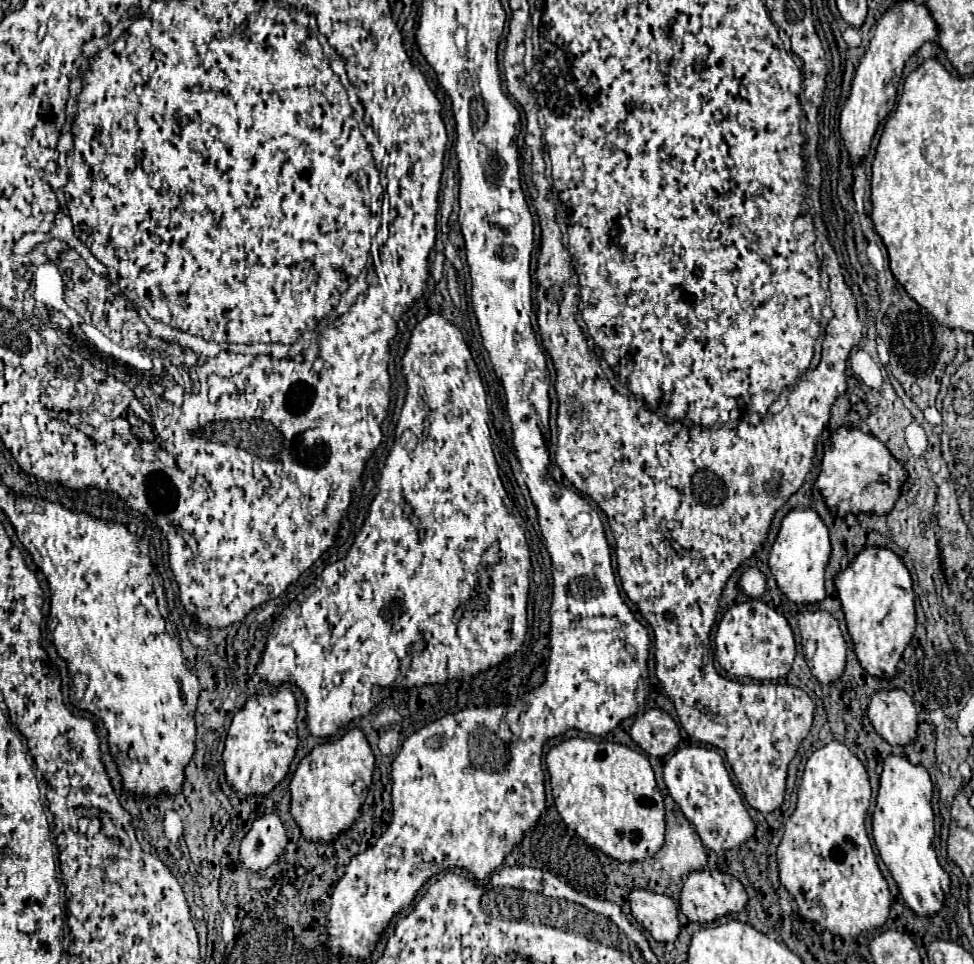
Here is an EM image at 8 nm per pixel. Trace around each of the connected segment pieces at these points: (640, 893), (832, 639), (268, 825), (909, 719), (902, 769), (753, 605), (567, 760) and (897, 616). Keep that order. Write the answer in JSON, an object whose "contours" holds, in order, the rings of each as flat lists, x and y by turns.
{"contours":[[[634,890,630,894,630,906,636,922,642,924,654,940,668,944,678,938,680,920,672,898,648,890]],[[824,610,804,612,800,616,802,640,816,642,816,654,808,662,814,678,820,684,832,684,838,680,846,666,846,642,832,614]],[[266,814,260,820,254,820,248,834,240,844,240,860,252,872,262,872,272,866,288,844,286,830,276,814]],[[904,690,876,692,868,706,868,718,880,738,892,746,906,746,916,740,918,714]],[[902,756,886,758,884,772,880,776,880,790,876,798,872,826,880,858,896,880,906,906,922,918,938,914,950,890,950,876,936,860,932,780,924,766,914,766,908,762,908,758]],[[750,600,746,604,732,606,718,626,716,658,730,676,778,680,790,672,794,656,796,640,788,620,782,614,776,614,776,610,766,602]],[[570,738,546,756,552,794,564,824,586,844,618,862,654,856,664,844,664,800,648,758,628,746]],[[868,546,836,576,836,588,862,668,876,678,894,678,902,652,910,644,916,628,910,572,892,550]]]}

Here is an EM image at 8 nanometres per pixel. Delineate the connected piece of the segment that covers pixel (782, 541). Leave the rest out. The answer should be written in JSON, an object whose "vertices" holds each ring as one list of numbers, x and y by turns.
{"vertices":[[790,510,780,526,776,542,770,550,770,570,782,594,796,604,816,604,826,598,824,572,832,554,828,528,814,510]]}

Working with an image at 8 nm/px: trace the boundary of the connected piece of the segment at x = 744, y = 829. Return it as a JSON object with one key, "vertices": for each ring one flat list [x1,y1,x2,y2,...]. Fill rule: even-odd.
{"vertices":[[686,746,678,750,664,764,664,782,674,802,698,832,706,850,716,854,728,852,754,836,756,826,716,750,708,750,704,746]]}

